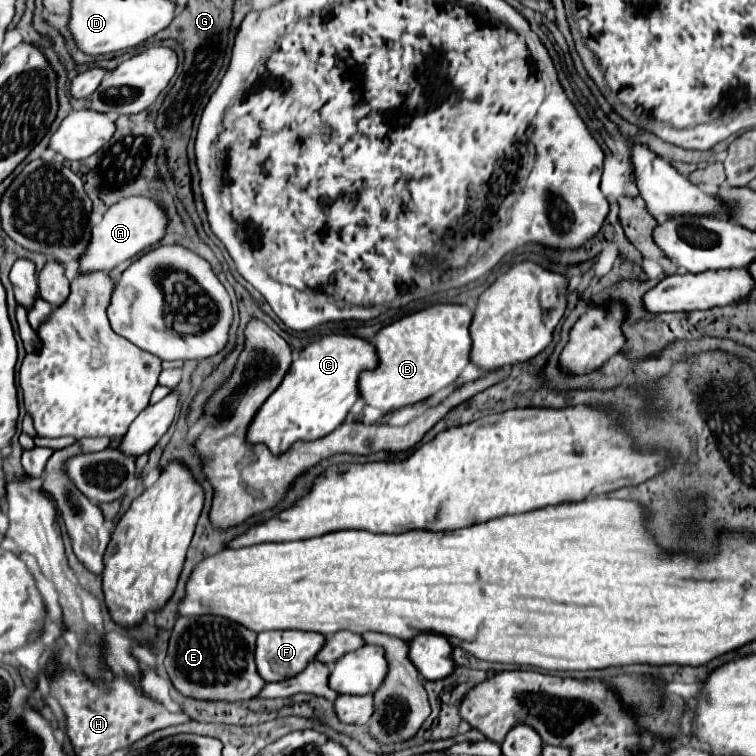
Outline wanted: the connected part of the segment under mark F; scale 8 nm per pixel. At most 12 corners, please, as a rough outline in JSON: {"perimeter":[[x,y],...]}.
{"perimeter":[[260,632],[256,666],[266,682],[300,674],[326,636]]}

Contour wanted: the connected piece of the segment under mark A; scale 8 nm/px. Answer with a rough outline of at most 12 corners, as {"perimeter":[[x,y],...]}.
{"perimeter":[[124,198],[92,228],[78,272],[112,270],[156,246],[166,210]]}

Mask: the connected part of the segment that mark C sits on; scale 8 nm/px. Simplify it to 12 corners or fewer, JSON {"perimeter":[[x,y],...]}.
{"perimeter":[[372,342],[308,344],[248,428],[272,454],[336,430]]}

